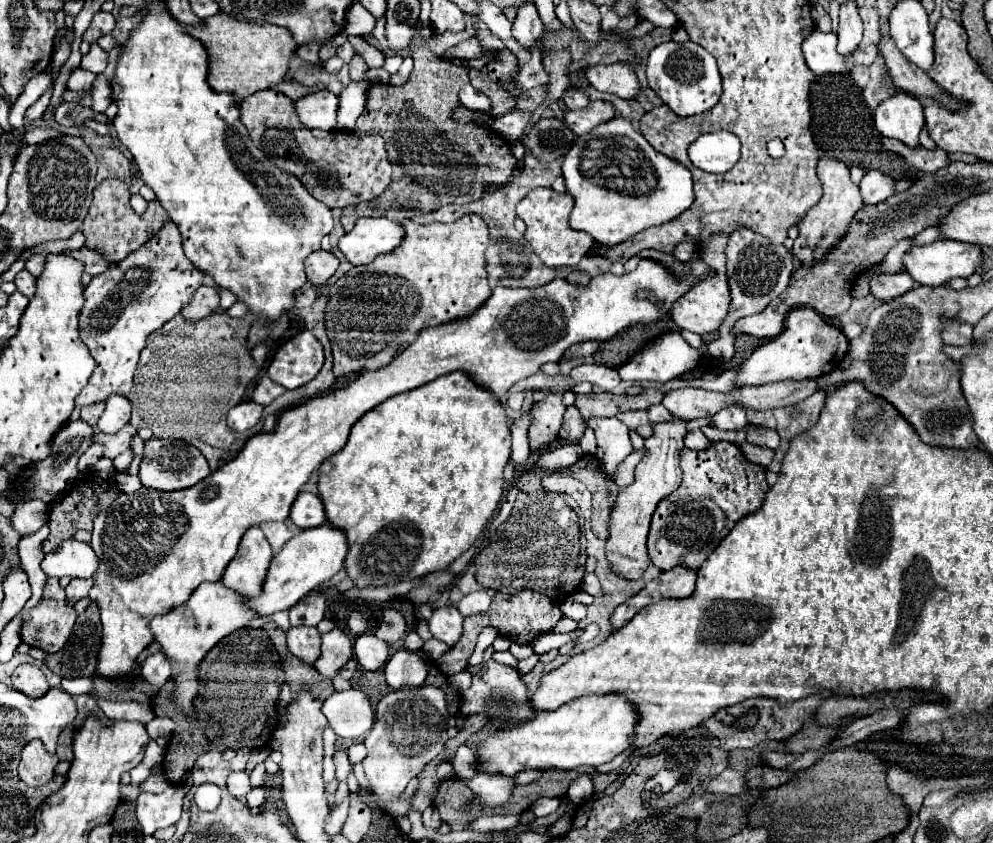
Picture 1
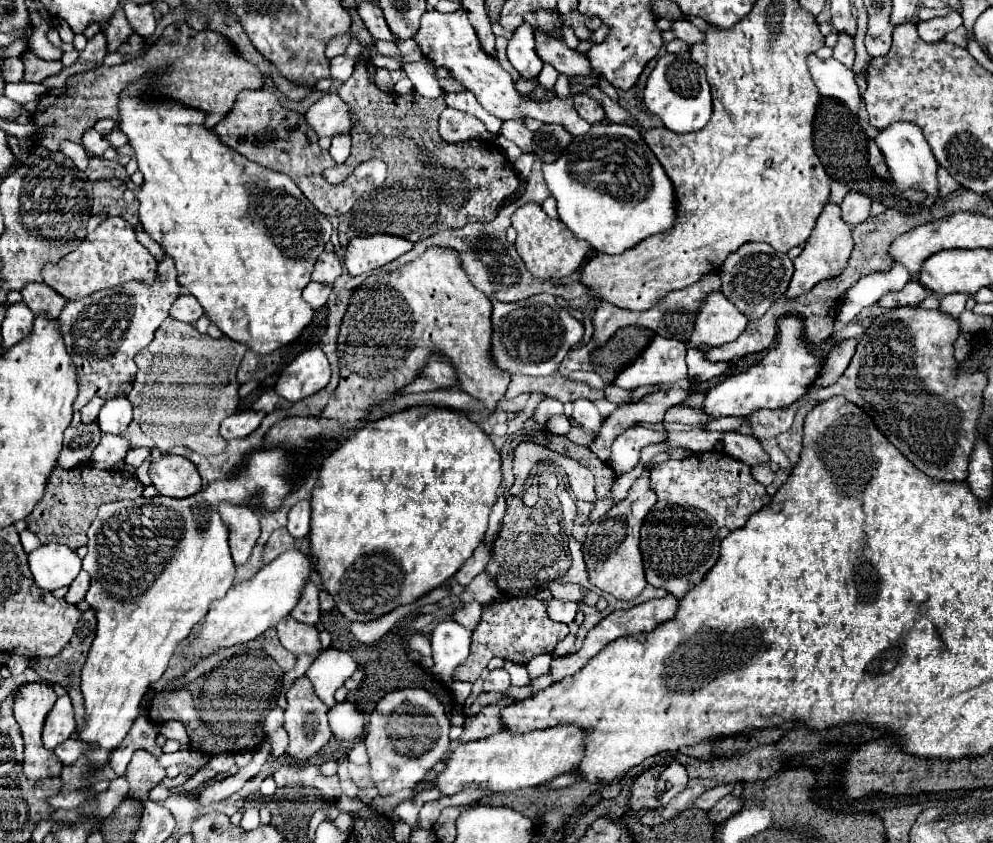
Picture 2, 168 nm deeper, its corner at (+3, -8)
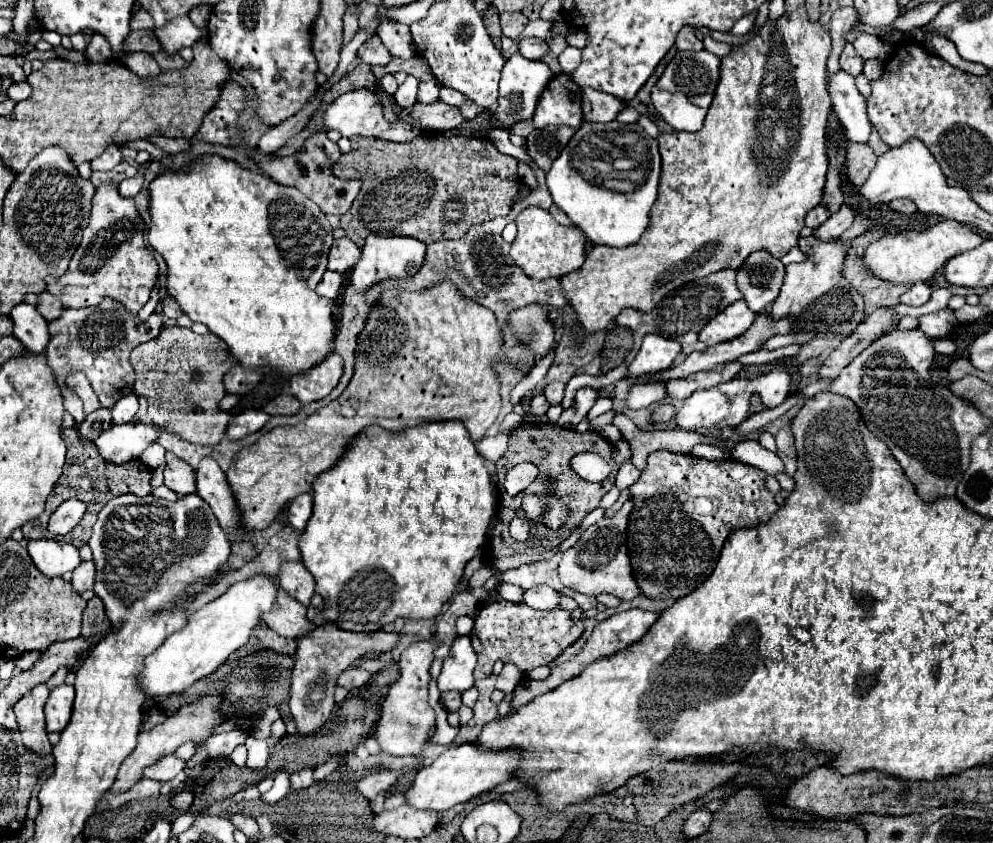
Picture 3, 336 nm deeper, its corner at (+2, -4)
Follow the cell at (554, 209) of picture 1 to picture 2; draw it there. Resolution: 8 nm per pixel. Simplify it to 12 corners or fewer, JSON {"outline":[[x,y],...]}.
{"outline":[[539,203],[511,225],[517,253],[539,279],[575,273],[589,251]]}

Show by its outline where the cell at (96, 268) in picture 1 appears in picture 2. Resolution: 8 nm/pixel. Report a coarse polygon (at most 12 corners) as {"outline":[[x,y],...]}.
{"outline":[[109,217],[41,275],[67,301],[133,279],[157,259]]}

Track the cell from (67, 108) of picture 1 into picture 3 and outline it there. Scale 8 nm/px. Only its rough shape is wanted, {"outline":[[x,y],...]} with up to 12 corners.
{"outline":[[152,137],[152,143],[168,153],[186,153],[190,139]]}

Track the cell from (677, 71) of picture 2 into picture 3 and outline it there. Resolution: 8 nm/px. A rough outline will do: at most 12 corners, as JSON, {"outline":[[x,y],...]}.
{"outline":[[678,51],[652,89],[674,131],[698,131],[720,57]]}

